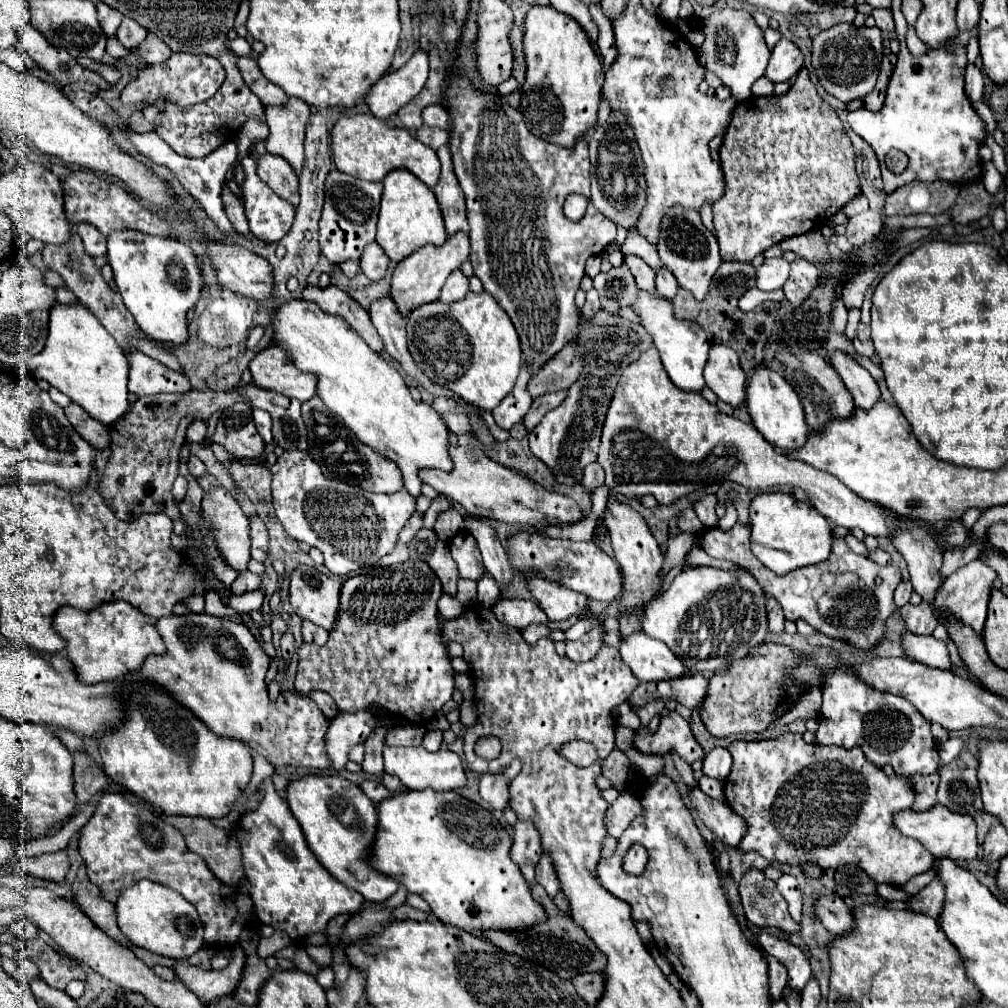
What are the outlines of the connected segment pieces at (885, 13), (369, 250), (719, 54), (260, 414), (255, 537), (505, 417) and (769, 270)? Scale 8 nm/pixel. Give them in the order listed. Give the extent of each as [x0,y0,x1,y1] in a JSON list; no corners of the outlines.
[[872,10,894,32],[360,242,390,282],[698,8,770,102],[252,408,272,442],[250,516,268,562],[492,368,532,430],[756,258,790,292]]

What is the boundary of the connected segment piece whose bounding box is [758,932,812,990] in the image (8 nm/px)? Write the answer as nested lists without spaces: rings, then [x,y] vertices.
[[[760,932],[758,942],[768,954],[778,958],[788,968],[788,984],[792,988],[802,990],[804,984],[808,982],[808,978],[812,976],[810,962],[808,962],[808,956],[804,954],[804,950],[786,940],[778,940],[776,936],[772,936],[768,932]]]

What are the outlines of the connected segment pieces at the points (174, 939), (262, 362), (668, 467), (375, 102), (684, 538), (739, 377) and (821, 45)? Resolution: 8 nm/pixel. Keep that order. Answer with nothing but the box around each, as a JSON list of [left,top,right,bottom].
[[116,880,204,960],[248,346,318,402],[598,348,892,538],[366,48,428,120],[661,534,698,578],[704,344,748,408],[812,24,882,104]]

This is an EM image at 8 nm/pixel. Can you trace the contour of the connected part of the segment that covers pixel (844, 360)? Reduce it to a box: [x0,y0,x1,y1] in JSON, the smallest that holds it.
[832,350,880,410]

